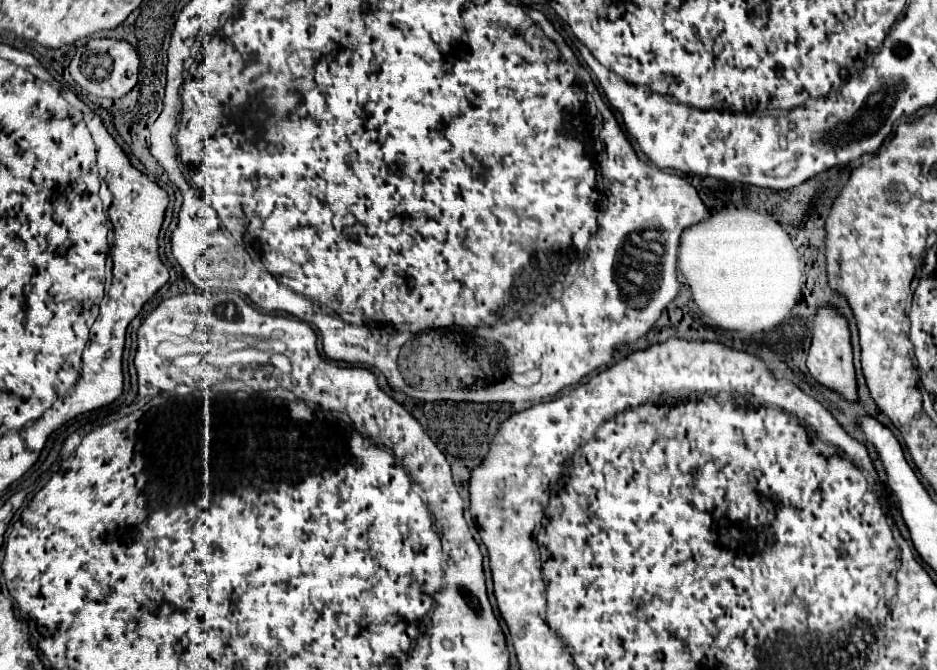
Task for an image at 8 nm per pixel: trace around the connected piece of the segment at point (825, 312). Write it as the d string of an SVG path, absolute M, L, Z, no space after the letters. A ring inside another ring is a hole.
M822 305L816 309L814 335L808 353L808 369L818 383L838 391L848 401L856 399L856 375L852 365L852 343L850 343L848 319L834 305Z

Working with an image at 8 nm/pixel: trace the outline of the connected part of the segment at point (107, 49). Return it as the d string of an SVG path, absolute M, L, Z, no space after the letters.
M90 39L84 47L76 49L76 55L70 63L70 75L82 89L108 99L120 99L128 95L138 83L138 71L140 57L136 49L128 41L118 39Z

